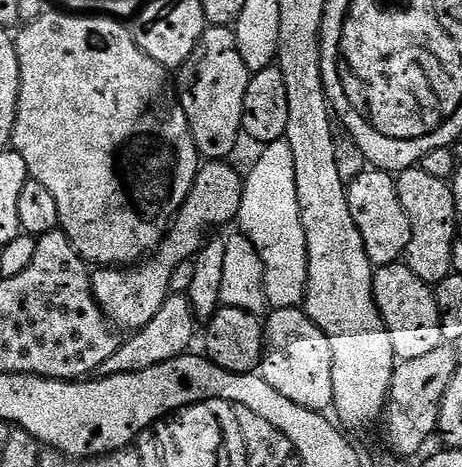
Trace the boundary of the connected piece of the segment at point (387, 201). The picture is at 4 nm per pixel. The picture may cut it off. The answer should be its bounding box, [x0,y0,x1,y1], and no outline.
[347,168,406,267]

